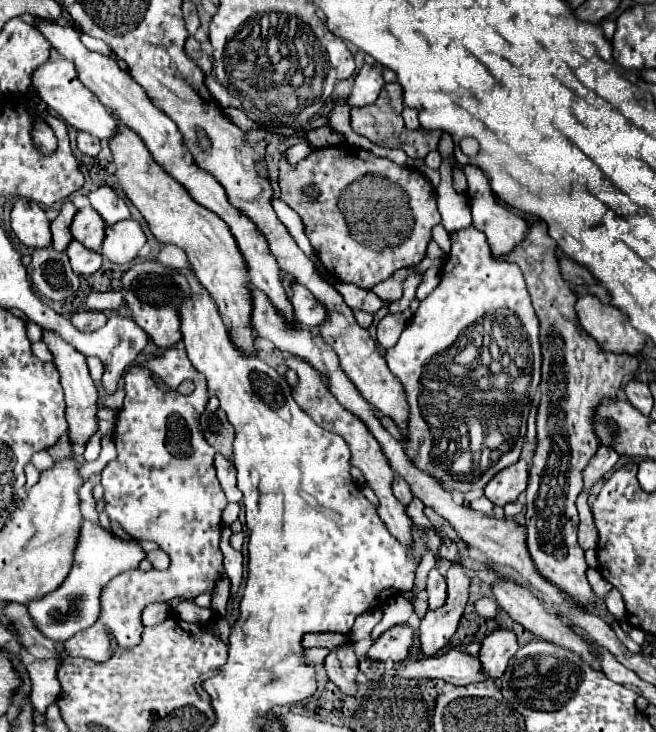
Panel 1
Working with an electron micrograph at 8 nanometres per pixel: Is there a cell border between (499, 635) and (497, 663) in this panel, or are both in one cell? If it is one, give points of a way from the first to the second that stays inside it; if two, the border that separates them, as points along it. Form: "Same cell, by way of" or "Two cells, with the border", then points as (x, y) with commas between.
Same cell, by way of (498, 649)

